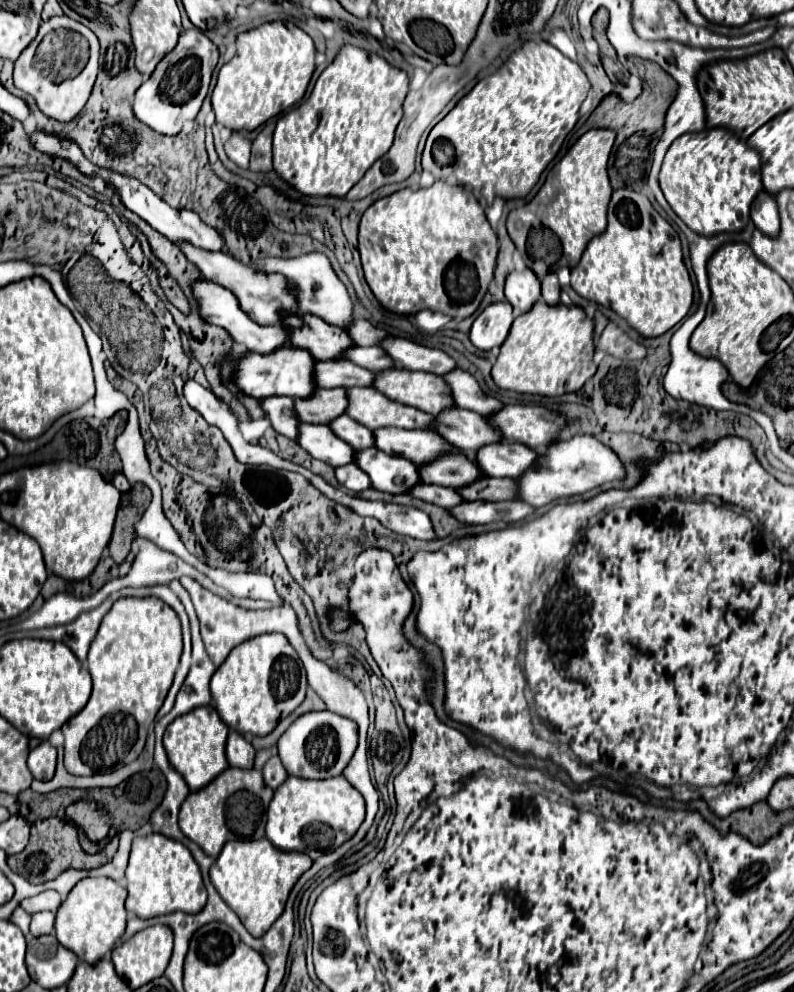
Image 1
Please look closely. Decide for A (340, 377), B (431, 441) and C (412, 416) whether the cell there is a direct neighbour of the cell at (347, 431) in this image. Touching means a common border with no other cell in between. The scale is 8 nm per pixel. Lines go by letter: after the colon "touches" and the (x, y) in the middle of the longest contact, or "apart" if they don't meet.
A: apart
B: touches (374, 438)
C: touches (358, 422)

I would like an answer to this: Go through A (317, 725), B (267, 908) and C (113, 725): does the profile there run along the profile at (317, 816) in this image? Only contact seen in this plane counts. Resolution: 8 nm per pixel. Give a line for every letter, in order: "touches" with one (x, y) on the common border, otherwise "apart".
A: touches (314, 778)
B: touches (289, 850)
C: apart

